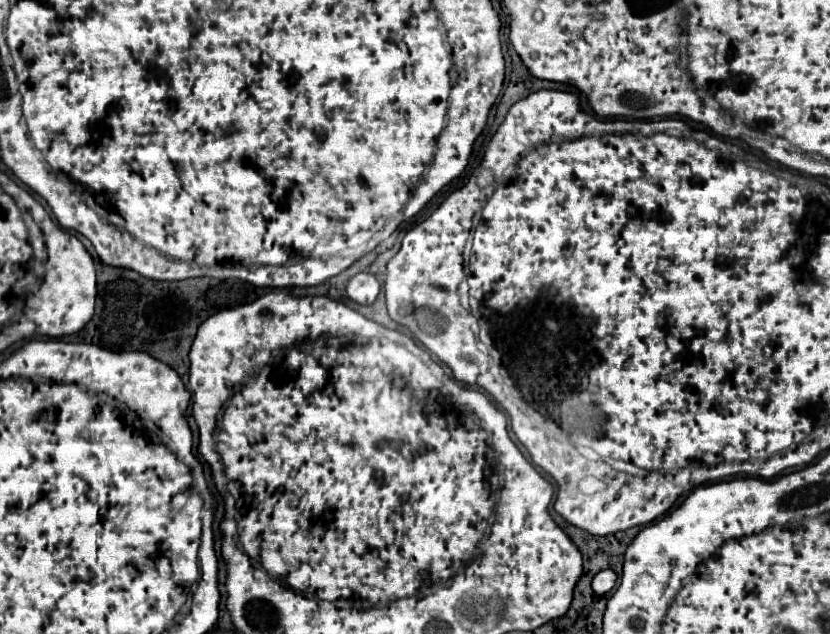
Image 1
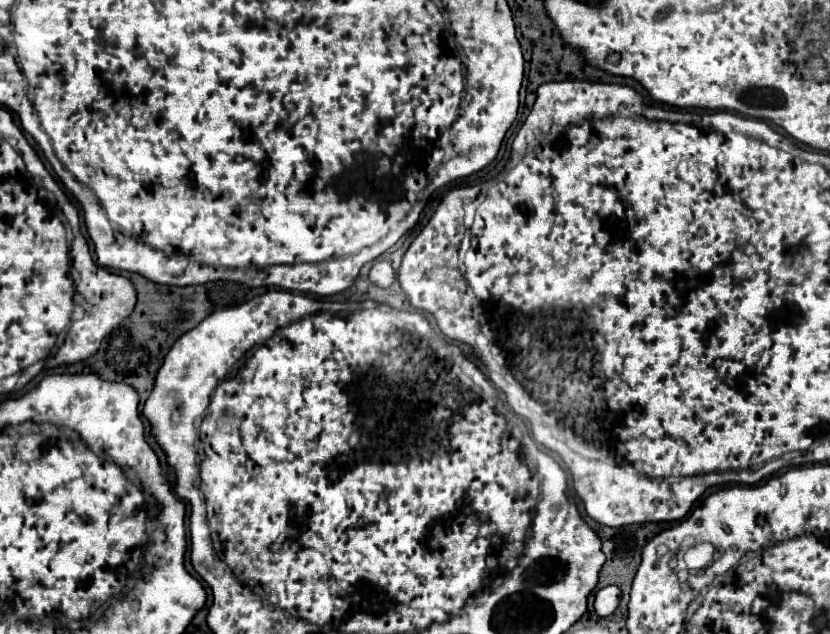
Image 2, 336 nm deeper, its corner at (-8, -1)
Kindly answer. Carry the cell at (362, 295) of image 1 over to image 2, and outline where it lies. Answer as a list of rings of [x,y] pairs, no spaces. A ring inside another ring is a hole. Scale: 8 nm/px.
[[[381,260],[381,262],[373,264],[373,268],[369,272],[369,280],[373,284],[381,286],[381,288],[389,288],[393,284],[393,280],[395,280],[395,272],[393,272],[393,268],[391,268],[389,262]]]

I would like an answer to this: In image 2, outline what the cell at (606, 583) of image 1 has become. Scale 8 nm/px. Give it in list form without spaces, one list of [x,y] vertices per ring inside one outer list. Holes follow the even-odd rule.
[[[605,586],[597,592],[595,596],[595,612],[597,616],[605,618],[605,616],[611,616],[615,612],[615,608],[619,606],[619,594],[621,590],[617,586]]]

